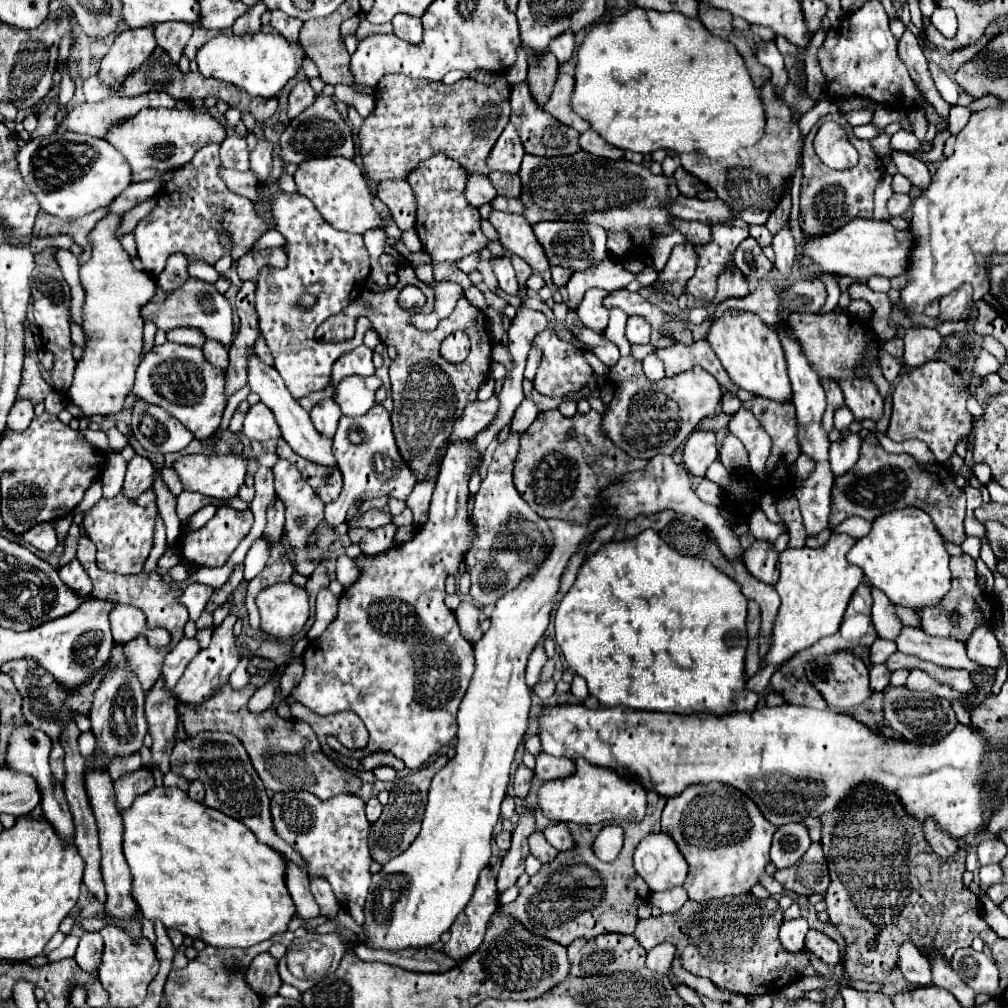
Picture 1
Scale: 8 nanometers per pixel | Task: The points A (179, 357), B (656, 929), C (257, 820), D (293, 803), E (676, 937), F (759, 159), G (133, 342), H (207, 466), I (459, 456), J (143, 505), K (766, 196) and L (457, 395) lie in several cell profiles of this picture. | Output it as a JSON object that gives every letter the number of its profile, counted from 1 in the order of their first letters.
{"A":1,"B":2,"C":3,"D":4,"E":2,"F":5,"G":6,"H":7,"I":8,"J":9,"K":5,"L":10}

